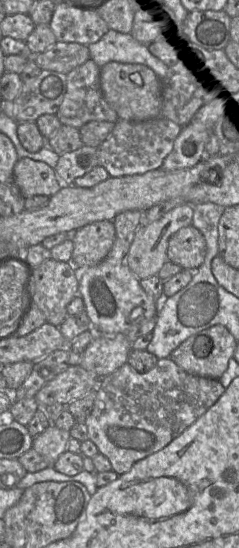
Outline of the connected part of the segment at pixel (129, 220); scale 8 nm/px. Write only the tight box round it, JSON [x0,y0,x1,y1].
[105,210,144,264]

